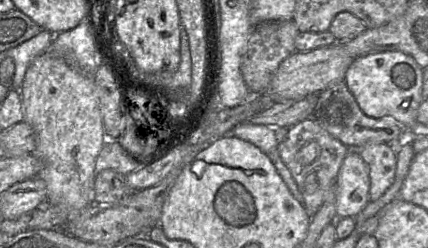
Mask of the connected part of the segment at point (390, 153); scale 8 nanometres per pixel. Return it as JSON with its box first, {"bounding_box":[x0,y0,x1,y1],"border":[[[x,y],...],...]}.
{"bounding_box":[360,144,397,201],"border":[[[367,144],[360,155],[369,167],[369,201],[379,199],[394,183],[397,149],[390,144]]]}

